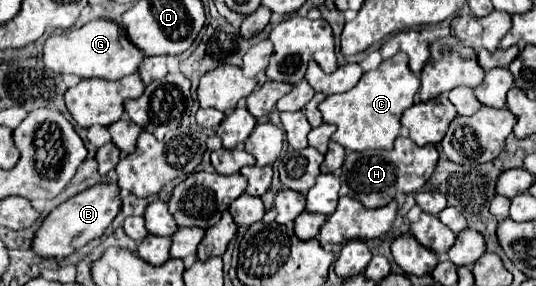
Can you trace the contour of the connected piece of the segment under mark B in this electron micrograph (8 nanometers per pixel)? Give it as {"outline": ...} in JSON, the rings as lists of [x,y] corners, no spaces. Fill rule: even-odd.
{"outline":[[[102,183],[102,185],[94,185],[74,197],[70,197],[68,201],[64,201],[62,205],[58,205],[56,209],[52,209],[46,219],[42,221],[40,229],[36,231],[34,239],[32,239],[32,251],[38,257],[44,259],[64,259],[68,255],[72,255],[76,249],[84,247],[88,241],[100,237],[104,233],[104,229],[114,221],[114,217],[120,211],[120,189],[116,183]]]}

